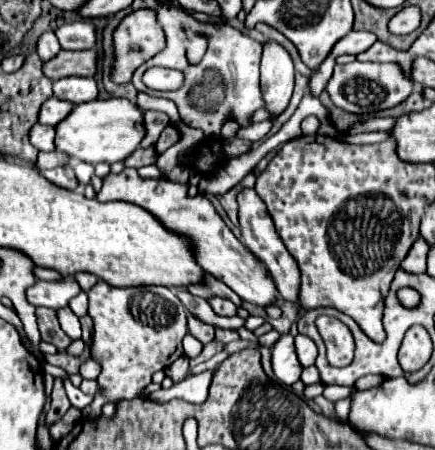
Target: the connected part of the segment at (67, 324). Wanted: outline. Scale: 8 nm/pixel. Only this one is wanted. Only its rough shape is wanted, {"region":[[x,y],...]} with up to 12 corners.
{"region":[[69,307],[57,309],[61,329],[81,339],[81,325]]}

